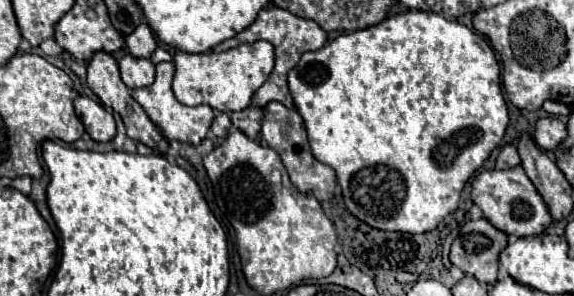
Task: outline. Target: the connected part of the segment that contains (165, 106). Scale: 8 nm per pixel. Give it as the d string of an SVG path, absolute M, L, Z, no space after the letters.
M158 63L156 65L156 81L148 87L138 87L132 91L132 97L144 107L144 111L148 113L148 117L166 133L168 139L176 139L180 143L192 143L198 145L208 129L210 123L214 119L214 111L212 107L186 107L182 105L172 91L172 73L174 73L174 65L172 63Z

